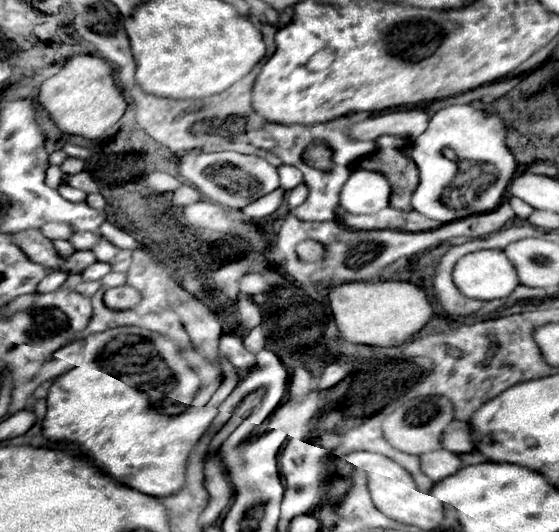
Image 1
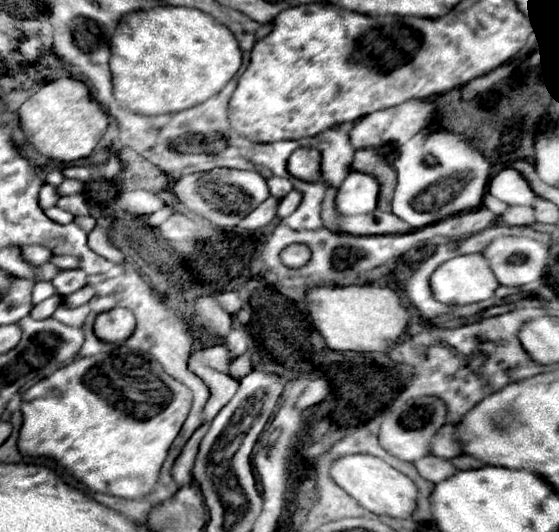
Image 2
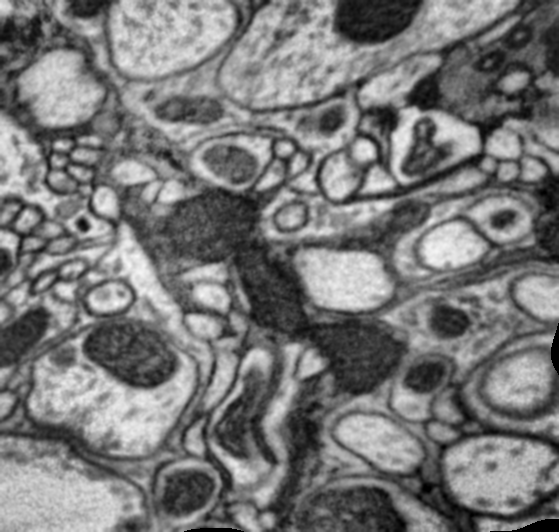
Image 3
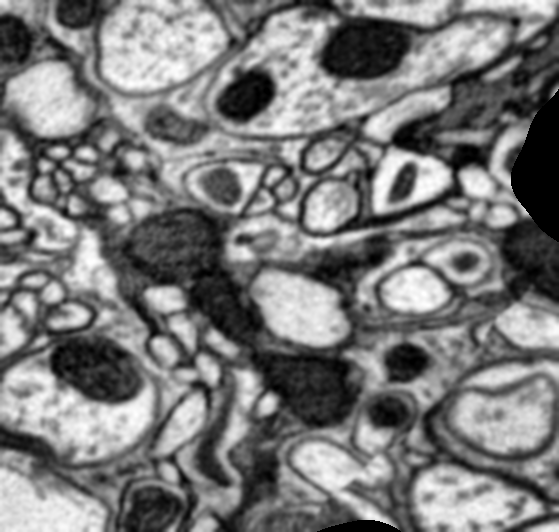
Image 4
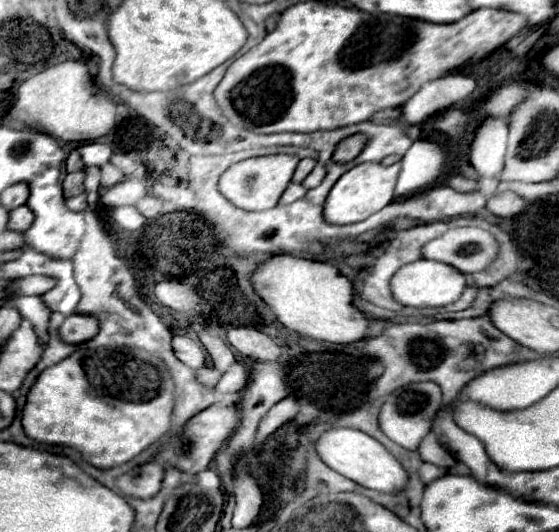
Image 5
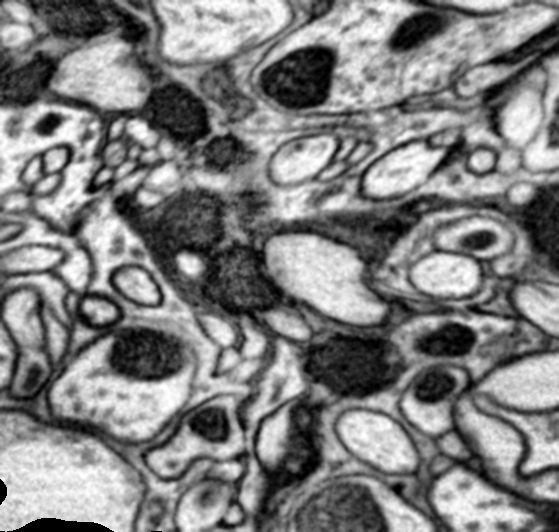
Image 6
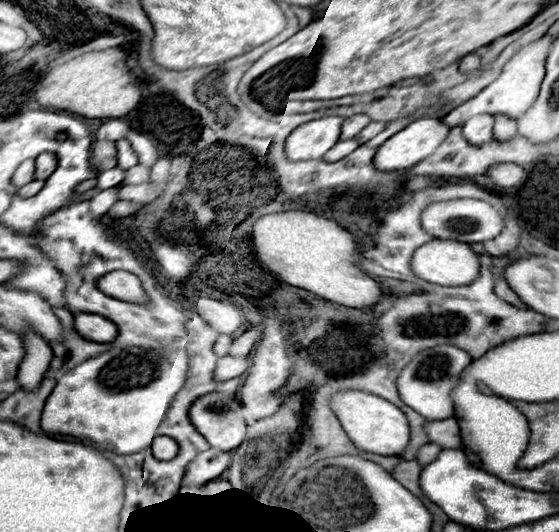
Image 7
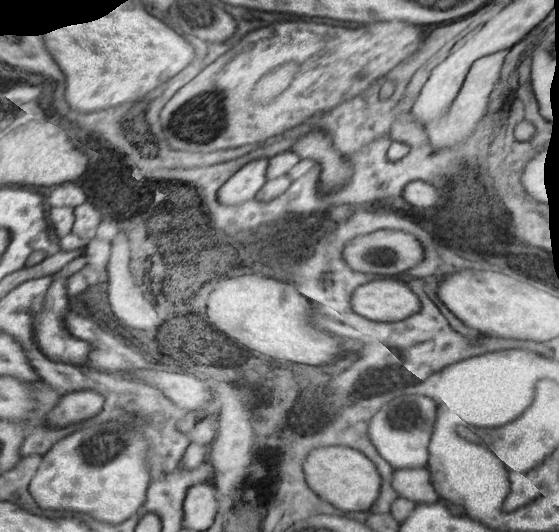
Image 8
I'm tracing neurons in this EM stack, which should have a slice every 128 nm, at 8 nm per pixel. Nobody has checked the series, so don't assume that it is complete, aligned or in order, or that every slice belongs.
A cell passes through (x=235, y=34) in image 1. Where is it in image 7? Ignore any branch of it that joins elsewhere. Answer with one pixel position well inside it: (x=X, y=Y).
(x=204, y=12)

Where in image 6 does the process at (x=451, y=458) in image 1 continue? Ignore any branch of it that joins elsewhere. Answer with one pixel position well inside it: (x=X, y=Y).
(x=440, y=465)

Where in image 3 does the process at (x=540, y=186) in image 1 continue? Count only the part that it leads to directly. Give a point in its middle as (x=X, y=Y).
(x=504, y=144)

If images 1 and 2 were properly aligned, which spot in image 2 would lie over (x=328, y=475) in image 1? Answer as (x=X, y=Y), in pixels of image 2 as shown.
(x=305, y=476)

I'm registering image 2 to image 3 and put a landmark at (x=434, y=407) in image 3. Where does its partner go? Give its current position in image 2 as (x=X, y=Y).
(x=424, y=443)

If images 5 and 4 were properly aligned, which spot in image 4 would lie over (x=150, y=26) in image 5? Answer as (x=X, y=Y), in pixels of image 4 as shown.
(x=129, y=25)

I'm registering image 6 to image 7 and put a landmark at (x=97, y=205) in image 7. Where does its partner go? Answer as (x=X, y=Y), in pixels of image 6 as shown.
(x=104, y=196)

